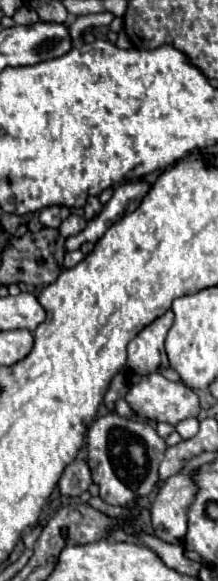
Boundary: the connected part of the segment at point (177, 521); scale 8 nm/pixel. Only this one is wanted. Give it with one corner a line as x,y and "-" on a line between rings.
176,473
162,483
156,493
152,513
154,535
166,543
182,543
186,535
186,513
194,503
198,485
194,483
194,473

